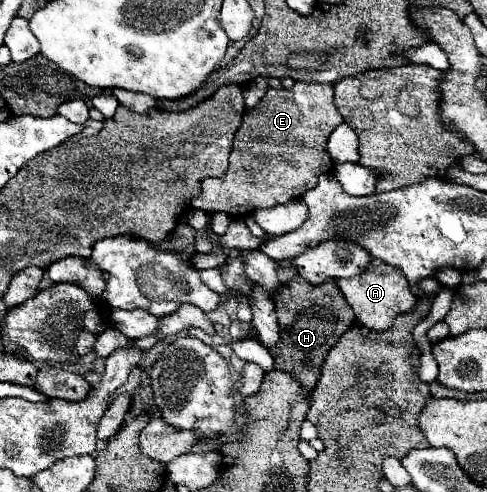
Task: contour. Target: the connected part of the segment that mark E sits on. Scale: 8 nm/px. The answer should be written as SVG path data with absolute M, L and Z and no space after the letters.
M295 82L291 90L285 88L267 88L265 96L257 106L243 114L243 122L237 128L233 138L233 150L229 156L229 170L221 180L203 180L201 194L191 198L191 206L207 214L225 212L231 218L243 218L257 208L273 208L289 200L301 198L307 190L317 186L317 176L333 170L333 162L327 154L327 138L335 126L343 122L341 114L333 104L333 86L331 84L307 84Z

